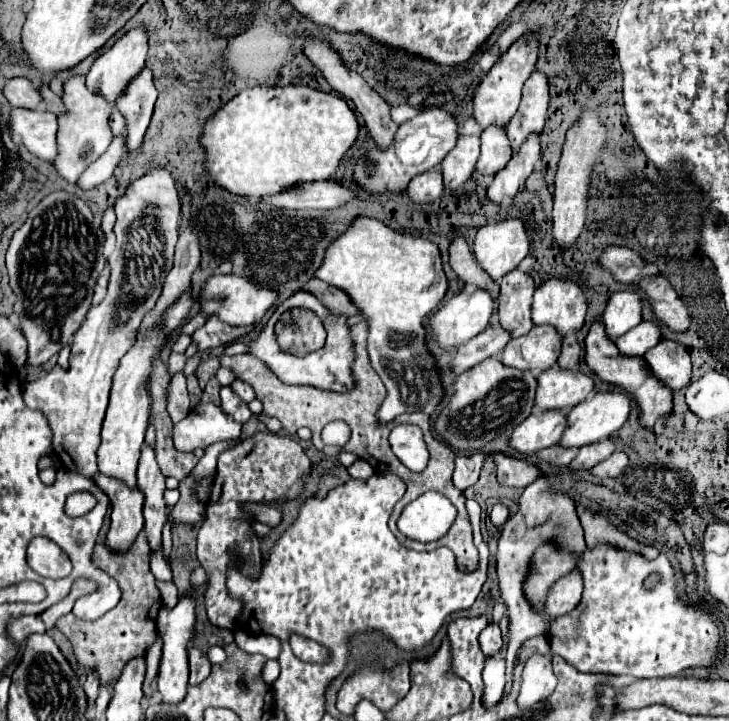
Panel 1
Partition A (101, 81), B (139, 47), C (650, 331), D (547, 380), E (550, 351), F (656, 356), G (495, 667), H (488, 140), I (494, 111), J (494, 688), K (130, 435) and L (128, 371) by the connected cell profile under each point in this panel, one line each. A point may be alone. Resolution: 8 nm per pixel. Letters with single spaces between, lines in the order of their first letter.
A B
C
D
E
F
G J
H
I
K L

